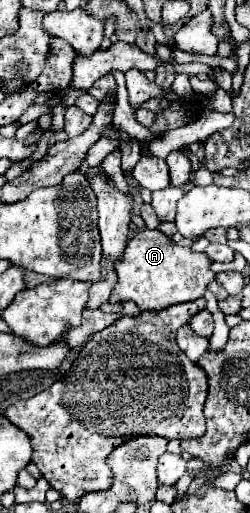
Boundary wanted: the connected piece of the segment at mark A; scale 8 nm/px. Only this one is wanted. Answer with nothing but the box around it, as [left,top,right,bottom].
[111,230,215,312]

